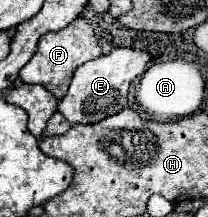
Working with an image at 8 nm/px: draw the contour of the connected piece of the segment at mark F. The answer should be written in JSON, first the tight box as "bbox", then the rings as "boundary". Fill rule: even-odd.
{"bbox":[20,19,102,99],"boundary":[[[76,19],[74,23],[70,23],[66,29],[62,29],[60,33],[46,33],[40,43],[38,43],[38,51],[34,53],[34,57],[20,69],[20,79],[24,83],[32,81],[32,83],[40,83],[44,85],[56,99],[62,99],[68,91],[72,73],[84,65],[90,59],[96,59],[102,55],[102,49],[94,37],[94,29],[84,21],[84,19]]]}

